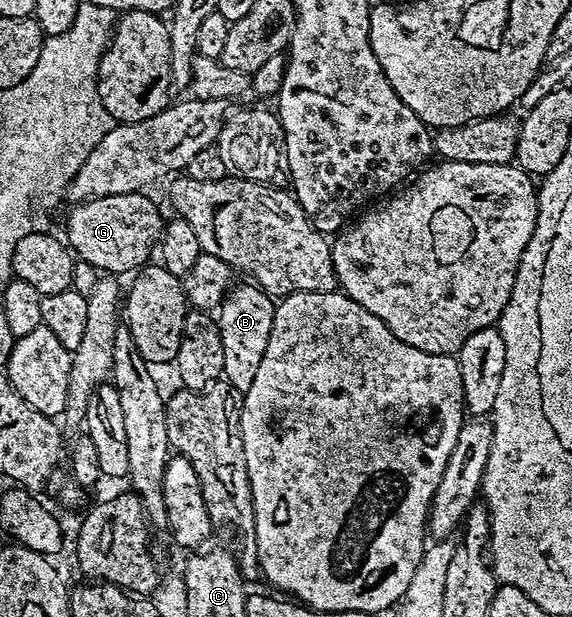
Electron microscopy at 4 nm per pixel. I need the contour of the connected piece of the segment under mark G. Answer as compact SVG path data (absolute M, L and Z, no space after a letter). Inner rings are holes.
M135 191L78 202L65 223L64 235L74 256L82 263L90 263L98 272L113 277L121 277L124 271L133 273L146 266L163 230L163 218L146 195Z

